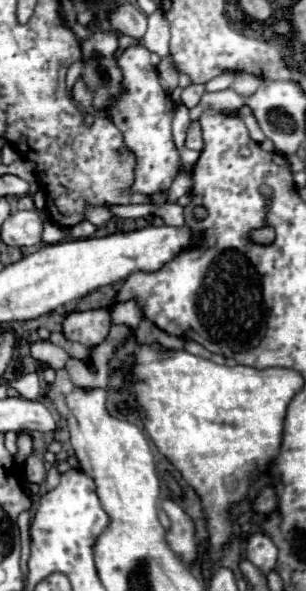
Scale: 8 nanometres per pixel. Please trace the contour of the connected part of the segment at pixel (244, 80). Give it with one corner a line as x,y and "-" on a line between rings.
235,73
235,81
233,81
233,89
239,95
253,95
259,89
261,79
251,75
251,73

